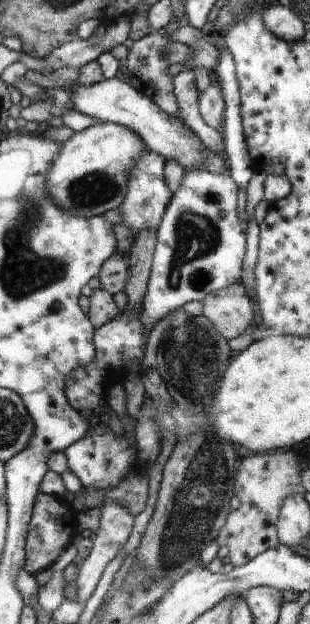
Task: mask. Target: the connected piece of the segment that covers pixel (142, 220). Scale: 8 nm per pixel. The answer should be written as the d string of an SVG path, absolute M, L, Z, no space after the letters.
M146 150L146 154L132 171L132 176L128 181L128 193L126 194L125 202L119 208L123 213L124 221L122 223L133 229L134 237L132 240L142 230L156 230L169 208L172 192L167 190L167 184L163 180L163 170L165 170L165 159L162 155Z

